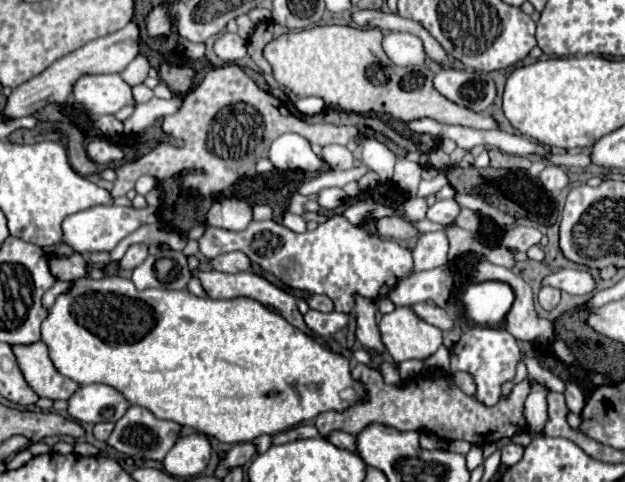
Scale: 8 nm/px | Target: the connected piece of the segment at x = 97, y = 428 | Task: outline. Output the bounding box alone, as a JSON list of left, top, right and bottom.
[94,422,114,442]

